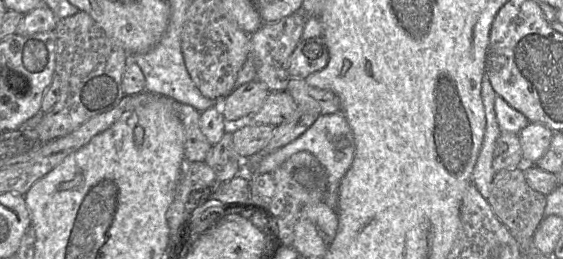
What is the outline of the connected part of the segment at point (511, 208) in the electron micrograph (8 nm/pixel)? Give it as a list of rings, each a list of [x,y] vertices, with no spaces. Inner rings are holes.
[[[517,167],[514,169],[503,169],[495,173],[488,203],[491,205],[497,218],[519,242],[519,240],[533,238],[536,229],[544,218],[546,197],[547,195],[529,186],[525,179],[523,168]]]

